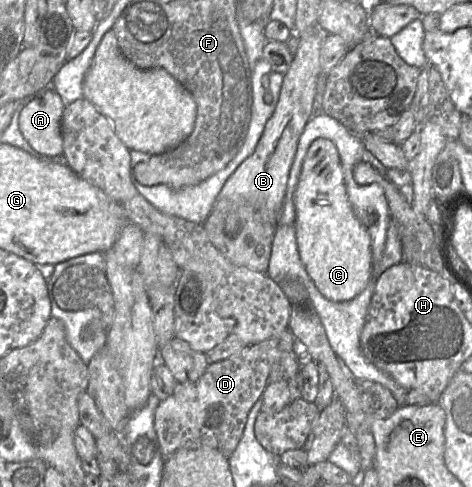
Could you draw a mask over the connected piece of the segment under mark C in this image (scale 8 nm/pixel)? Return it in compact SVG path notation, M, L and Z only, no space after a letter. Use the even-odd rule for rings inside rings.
M327 138L315 139L304 158L294 192L295 232L300 259L327 299L348 301L360 294L371 277L371 238L355 216L343 180L339 154Z

